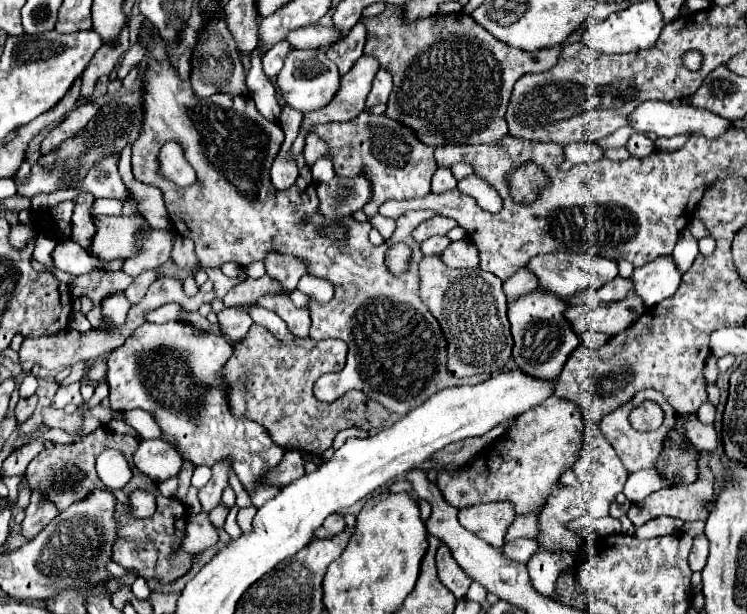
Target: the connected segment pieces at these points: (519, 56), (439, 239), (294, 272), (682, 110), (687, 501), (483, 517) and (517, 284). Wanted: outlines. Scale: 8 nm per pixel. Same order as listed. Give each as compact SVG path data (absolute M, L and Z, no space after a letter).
M386 6L386 10L376 16L376 18L362 18L364 24L368 24L368 40L366 40L366 46L364 46L364 56L374 56L378 62L380 62L380 68L388 70L392 76L394 76L394 90L390 94L390 100L388 100L388 110L386 110L386 116L392 116L394 120L400 120L402 124L408 124L410 128L416 130L416 134L420 136L420 140L424 140L424 144L428 146L444 146L444 144L498 144L504 134L508 132L506 124L504 124L504 112L506 112L506 106L508 106L508 100L510 100L510 94L512 94L512 88L516 84L516 80L528 72L542 72L542 70L548 70L552 68L552 64L556 64L558 60L558 54L560 54L560 46L552 46L552 48L542 48L542 50L536 50L536 52L526 52L526 50L516 50L500 40L496 40L490 32L486 32L480 24L476 24L468 14L436 14L436 16L430 16L430 18L424 18L424 20L414 20L414 22L404 22L400 18L400 8L398 6Z
M432 236L422 242L422 252L424 252L424 256L432 256L436 252L444 252L448 244L450 244L450 240L446 236Z
M272 252L272 256L266 256L264 266L266 266L266 274L278 280L284 292L294 290L298 280L306 274L304 264L300 264L300 260L290 258L290 256L276 256L276 252Z
M646 100L642 104L636 106L636 110L628 116L628 126L634 130L634 132L654 132L656 136L676 136L676 134L694 134L694 132L700 132L708 138L716 138L720 136L722 132L728 130L730 122L712 114L712 112L704 112L704 108L694 108L694 106L674 106L670 102L662 102L662 100Z
M710 468L700 470L700 480L690 486L674 486L664 488L650 494L642 504L632 504L628 510L628 518L640 526L658 516L672 516L680 520L706 520L708 510L706 504L714 498L714 476Z
M492 502L462 508L458 520L464 528L474 532L478 538L488 542L494 548L502 548L504 536L514 522L516 510L512 502Z
M520 268L516 274L512 274L504 284L502 290L506 294L506 298L512 302L518 296L526 296L528 292L534 292L538 288L536 276L528 270L528 268Z

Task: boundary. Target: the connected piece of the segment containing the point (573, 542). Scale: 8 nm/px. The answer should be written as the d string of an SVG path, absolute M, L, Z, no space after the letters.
M560 484L548 494L544 508L540 512L540 546L554 552L556 548L576 550L582 544L582 538L564 528L566 522L580 516L580 510L574 500L574 488Z

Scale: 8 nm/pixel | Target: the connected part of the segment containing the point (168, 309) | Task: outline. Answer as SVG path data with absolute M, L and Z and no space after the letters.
M166 304L164 308L158 308L156 312L152 312L152 316L148 316L150 322L156 324L166 324L166 322L178 322L180 320L180 304Z

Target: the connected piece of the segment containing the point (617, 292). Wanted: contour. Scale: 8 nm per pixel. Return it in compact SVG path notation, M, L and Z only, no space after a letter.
M616 276L616 280L604 284L602 288L598 288L594 292L594 296L600 302L616 302L616 300L626 298L628 294L632 294L632 284L628 284L628 280L626 278L620 278L620 276Z

